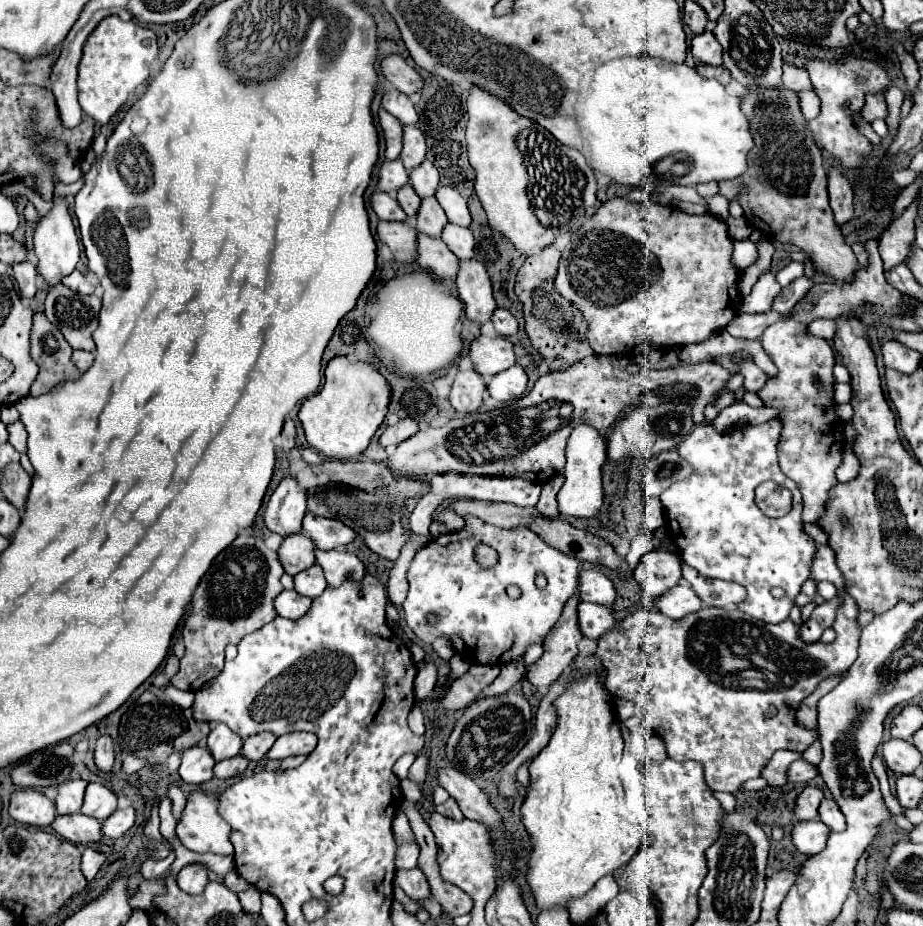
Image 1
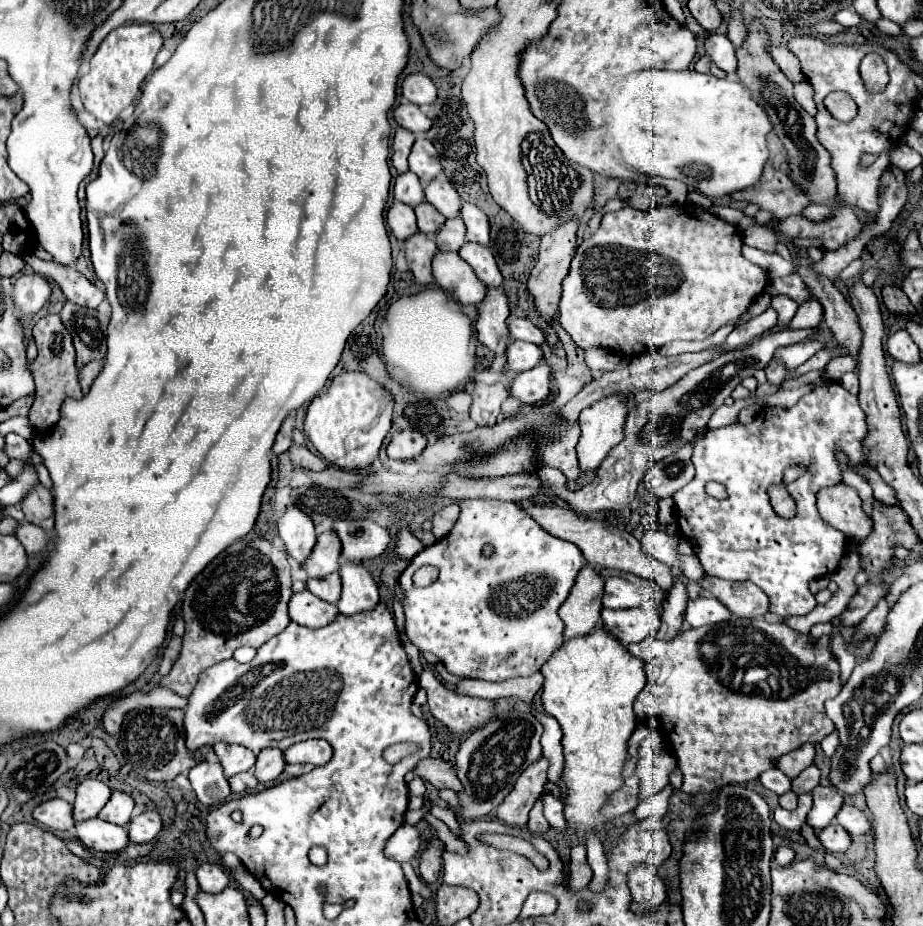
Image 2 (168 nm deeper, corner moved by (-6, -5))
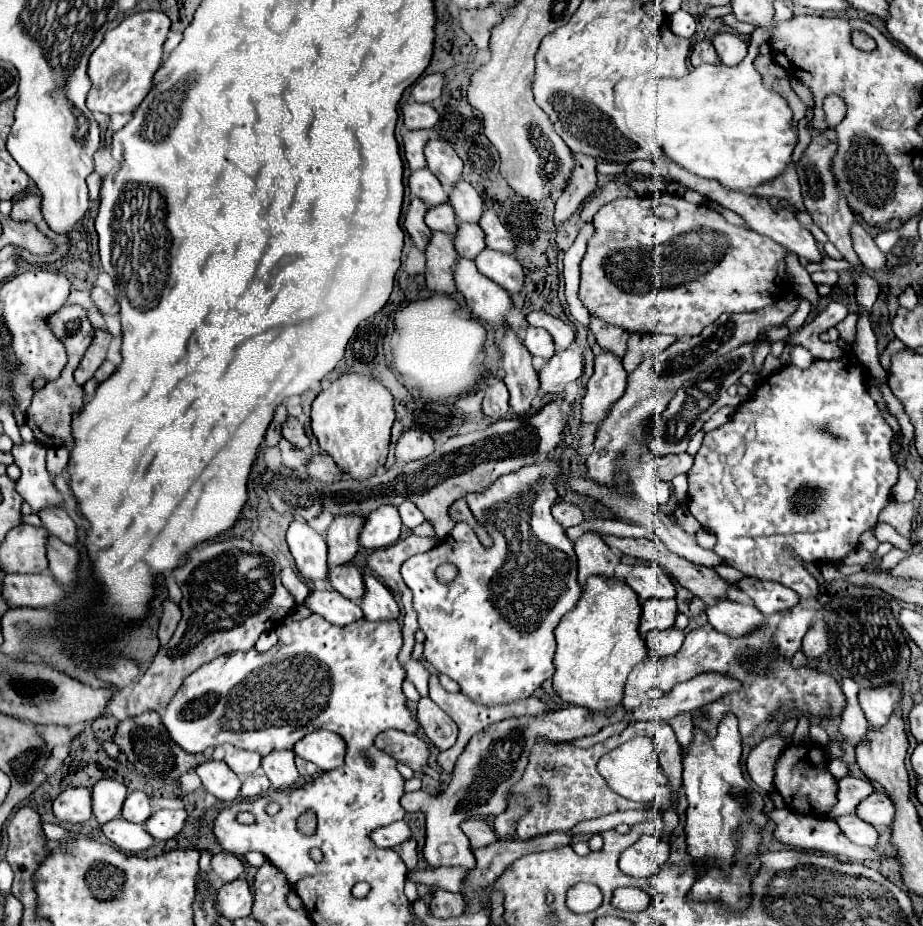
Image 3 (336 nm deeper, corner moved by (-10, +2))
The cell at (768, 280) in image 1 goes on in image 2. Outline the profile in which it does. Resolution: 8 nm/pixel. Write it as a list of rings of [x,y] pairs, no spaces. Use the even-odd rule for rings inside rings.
[[[769,307],[767,311],[763,311],[761,315],[737,325],[729,337],[725,339],[723,345],[729,345],[729,347],[737,347],[741,343],[749,343],[753,337],[765,333],[767,329],[771,329],[773,325],[777,325],[777,311],[773,307]]]

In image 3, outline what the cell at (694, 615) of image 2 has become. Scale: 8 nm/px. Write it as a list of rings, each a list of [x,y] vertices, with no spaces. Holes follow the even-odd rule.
[[[717,600],[717,604],[709,606],[705,612],[709,624],[727,636],[747,636],[747,632],[755,632],[755,628],[767,624],[767,618],[755,606],[731,600]]]

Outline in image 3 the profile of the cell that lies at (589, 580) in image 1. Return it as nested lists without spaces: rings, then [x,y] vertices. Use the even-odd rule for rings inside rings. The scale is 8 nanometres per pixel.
[[[657,564],[633,566],[625,582],[637,592],[641,600],[675,598],[675,586],[671,582],[671,576],[665,574]]]

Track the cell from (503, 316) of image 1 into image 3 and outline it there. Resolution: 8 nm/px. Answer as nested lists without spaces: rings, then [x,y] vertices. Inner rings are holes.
[[[529,312],[527,314],[527,322],[531,324],[531,326],[541,326],[541,328],[545,328],[551,336],[553,336],[553,340],[555,340],[555,346],[559,348],[559,350],[565,350],[565,348],[569,348],[571,344],[573,344],[573,340],[575,340],[575,330],[573,330],[573,326],[571,324],[567,324],[567,322],[563,322],[563,320],[559,320],[559,318],[555,318],[555,316],[551,316],[551,314],[547,314],[547,312]]]

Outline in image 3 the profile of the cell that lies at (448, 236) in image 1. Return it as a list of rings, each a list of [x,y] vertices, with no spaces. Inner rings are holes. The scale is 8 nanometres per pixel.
[[[487,248],[475,258],[475,264],[483,276],[503,286],[509,294],[521,292],[525,284],[525,274],[523,274],[521,264],[513,256]]]

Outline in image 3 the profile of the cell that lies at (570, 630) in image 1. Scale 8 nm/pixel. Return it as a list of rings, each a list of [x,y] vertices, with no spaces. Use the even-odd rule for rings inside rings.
[[[583,532],[575,542],[573,548],[579,558],[579,582],[585,586],[585,580],[591,574],[613,576],[619,558],[615,552],[603,542],[599,532]]]

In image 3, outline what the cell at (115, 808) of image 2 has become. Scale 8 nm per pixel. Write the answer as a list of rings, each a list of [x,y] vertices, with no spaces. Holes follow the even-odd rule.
[[[131,792],[123,804],[123,812],[121,818],[125,818],[127,822],[135,822],[135,824],[145,824],[151,818],[153,810],[149,804],[149,798],[145,792]]]

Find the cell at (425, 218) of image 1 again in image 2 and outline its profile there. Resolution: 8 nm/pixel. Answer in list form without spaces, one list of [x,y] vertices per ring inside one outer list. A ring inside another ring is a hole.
[[[447,219],[443,225],[443,231],[435,235],[435,243],[439,251],[459,251],[459,247],[465,243],[465,225],[461,219]]]

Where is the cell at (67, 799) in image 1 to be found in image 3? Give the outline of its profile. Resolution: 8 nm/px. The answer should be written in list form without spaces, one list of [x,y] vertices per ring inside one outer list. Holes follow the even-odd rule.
[[[103,778],[93,786],[93,814],[99,824],[107,824],[121,816],[123,802],[127,798],[125,784]]]

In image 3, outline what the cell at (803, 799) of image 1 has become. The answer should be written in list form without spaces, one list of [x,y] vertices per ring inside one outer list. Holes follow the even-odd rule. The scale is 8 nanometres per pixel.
[[[845,776],[839,780],[839,802],[831,808],[829,818],[837,820],[839,816],[845,814],[853,814],[855,808],[859,806],[861,800],[865,800],[867,796],[871,796],[875,792],[875,786],[871,780],[867,778],[855,778],[855,776]]]

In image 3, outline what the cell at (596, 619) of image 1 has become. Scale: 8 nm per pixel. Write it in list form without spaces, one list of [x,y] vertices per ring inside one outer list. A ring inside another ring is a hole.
[[[646,600],[642,604],[642,615],[639,624],[641,634],[653,630],[667,630],[675,624],[677,602],[675,600]]]

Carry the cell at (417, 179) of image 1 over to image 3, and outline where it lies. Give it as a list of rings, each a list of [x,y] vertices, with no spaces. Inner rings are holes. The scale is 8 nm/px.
[[[457,182],[451,192],[449,192],[449,202],[451,206],[455,208],[455,214],[457,214],[457,220],[461,222],[471,222],[471,224],[477,224],[479,222],[479,216],[483,214],[485,210],[485,204],[483,204],[483,198],[481,194],[469,184],[469,182]]]

